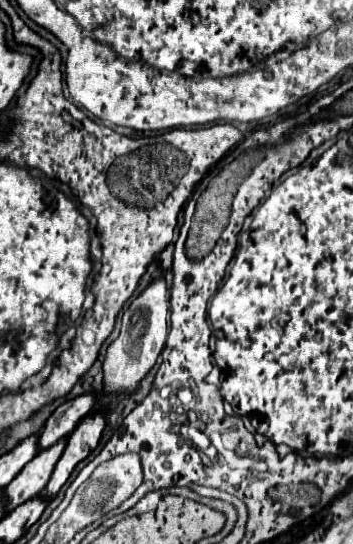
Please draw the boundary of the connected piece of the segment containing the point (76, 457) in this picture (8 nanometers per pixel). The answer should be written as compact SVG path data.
M97 413L93 417L85 417L77 425L77 429L73 431L73 435L69 437L69 441L65 445L65 451L61 453L61 457L59 457L59 461L55 465L55 471L53 471L49 483L39 493L39 497L53 499L59 493L59 489L65 485L65 481L69 479L69 475L75 469L75 465L79 461L83 461L97 447L105 425L107 425L107 415L105 413Z

